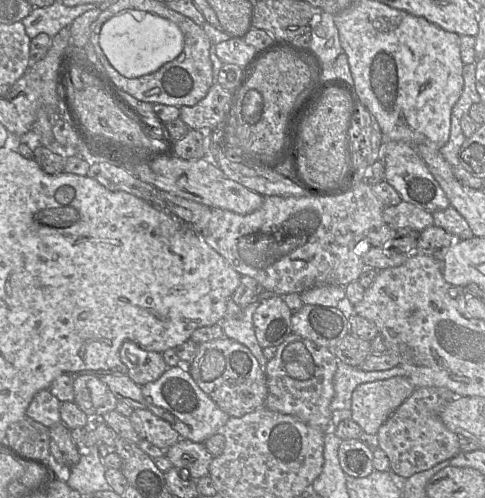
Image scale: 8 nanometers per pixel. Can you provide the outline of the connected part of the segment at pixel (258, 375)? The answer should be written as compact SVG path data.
M224 337L198 345L195 358L185 366L196 384L226 414L240 418L265 406L268 395L265 372L243 344Z

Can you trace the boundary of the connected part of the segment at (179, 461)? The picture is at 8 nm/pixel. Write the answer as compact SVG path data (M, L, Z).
M181 438L165 451L165 455L176 469L181 469L181 477L198 480L209 476L209 467L213 456L203 443Z

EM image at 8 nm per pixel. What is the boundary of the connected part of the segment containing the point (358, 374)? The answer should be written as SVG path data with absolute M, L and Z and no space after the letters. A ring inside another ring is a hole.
M337 359L331 411L351 409L352 393L358 385L393 377L406 377L406 370L401 366L396 366L384 371L363 371Z

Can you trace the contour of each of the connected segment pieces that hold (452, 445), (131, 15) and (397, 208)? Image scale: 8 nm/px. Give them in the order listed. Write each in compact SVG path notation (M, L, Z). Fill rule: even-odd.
M421 387L421 388L416 388L414 390L414 392L412 393L412 395L407 398L396 410L395 412L381 425L381 427L379 428L376 436L378 438L378 443L379 443L379 447L384 451L384 453L387 455L389 462L390 462L390 467L391 467L391 472L393 474L395 474L395 476L399 479L399 480L406 480L409 477L411 477L412 475L428 470L432 467L434 467L435 465L437 465L440 462L443 462L445 460L448 460L450 458L455 457L456 455L458 455L461 450L460 450L460 446L459 446L459 436L453 432L451 432L450 430L447 429L447 427L444 425L444 423L442 422L441 419L441 413L444 410L444 408L447 406L447 404L449 404L452 400L454 400L456 397L465 397L465 396L459 396L457 394L455 394L454 392L452 392L451 390L447 389L447 388L443 388L443 387Z
M138 10L123 11L108 19L101 27L98 42L109 64L127 79L157 71L177 58L184 48L183 34L175 23Z
M403 200L398 205L385 206L382 217L395 230L410 228L421 232L434 224L431 212Z

